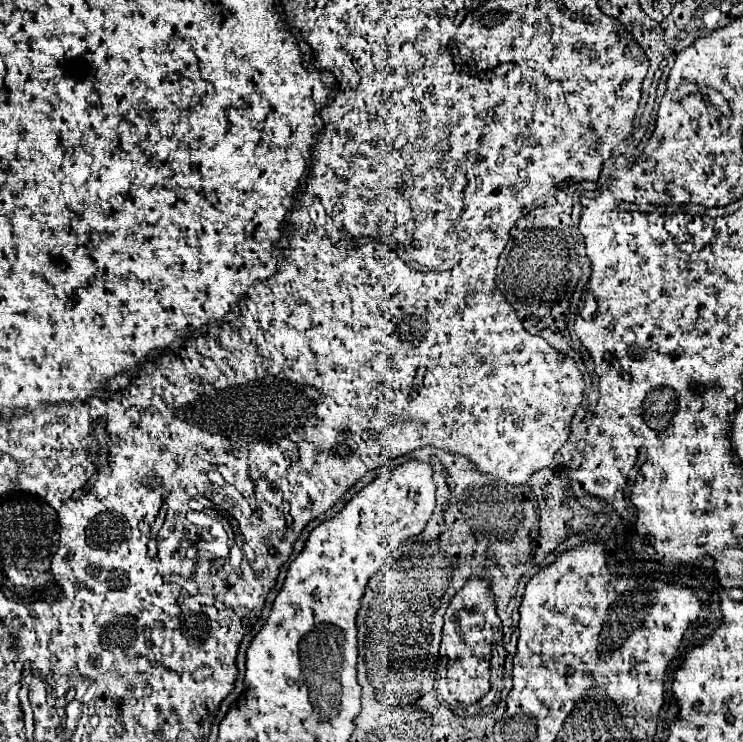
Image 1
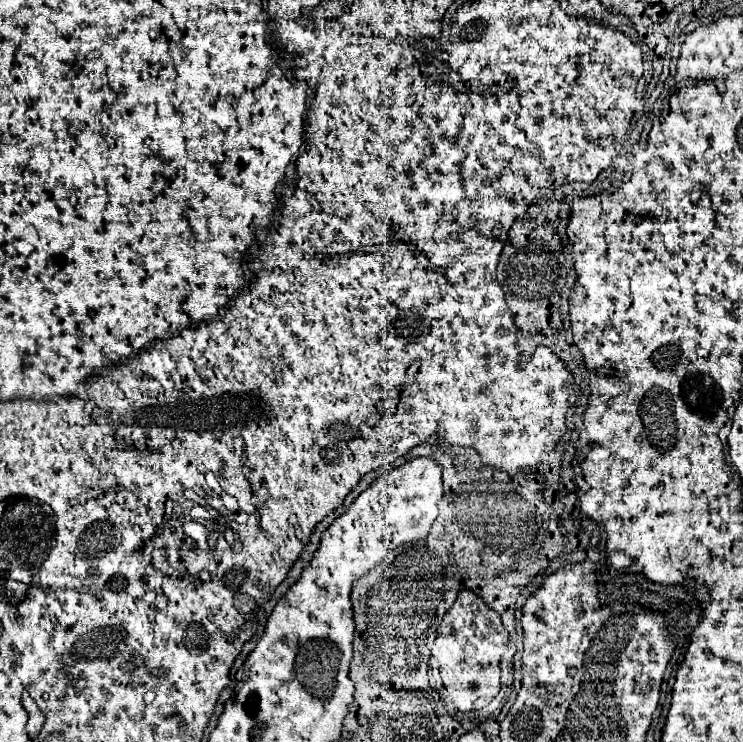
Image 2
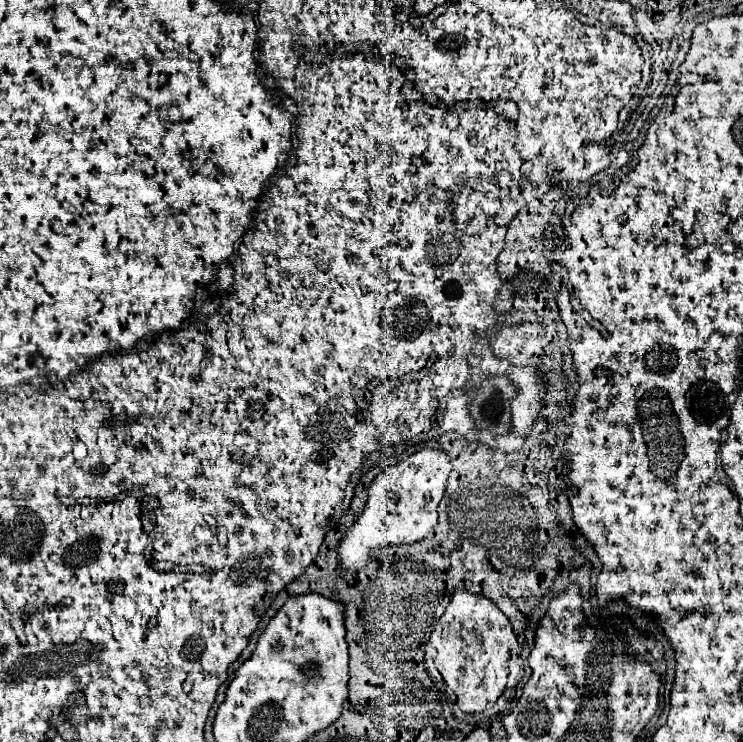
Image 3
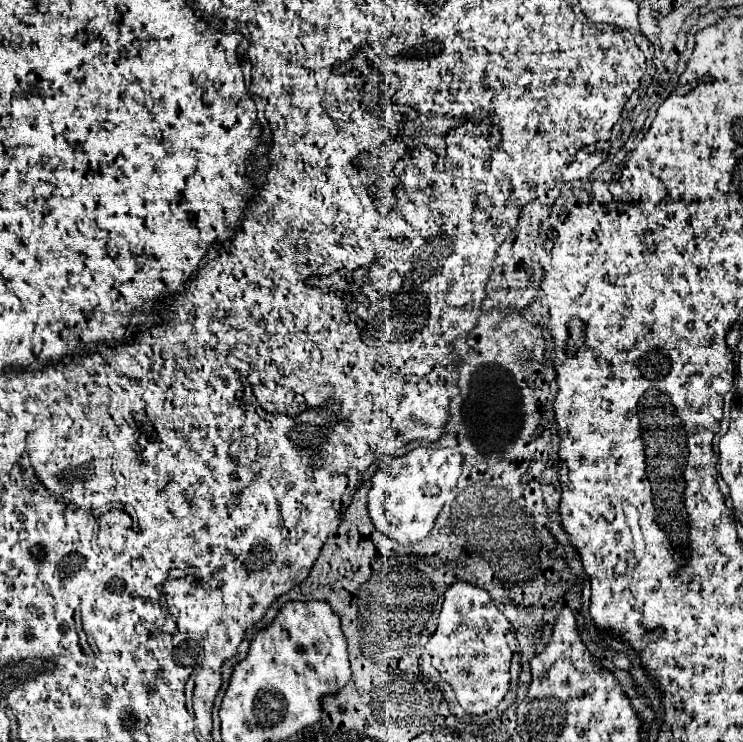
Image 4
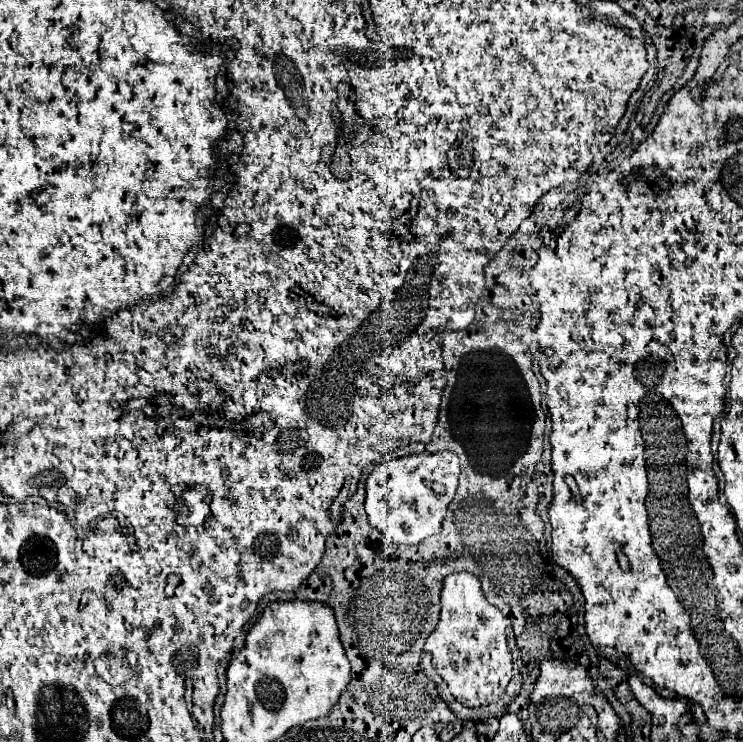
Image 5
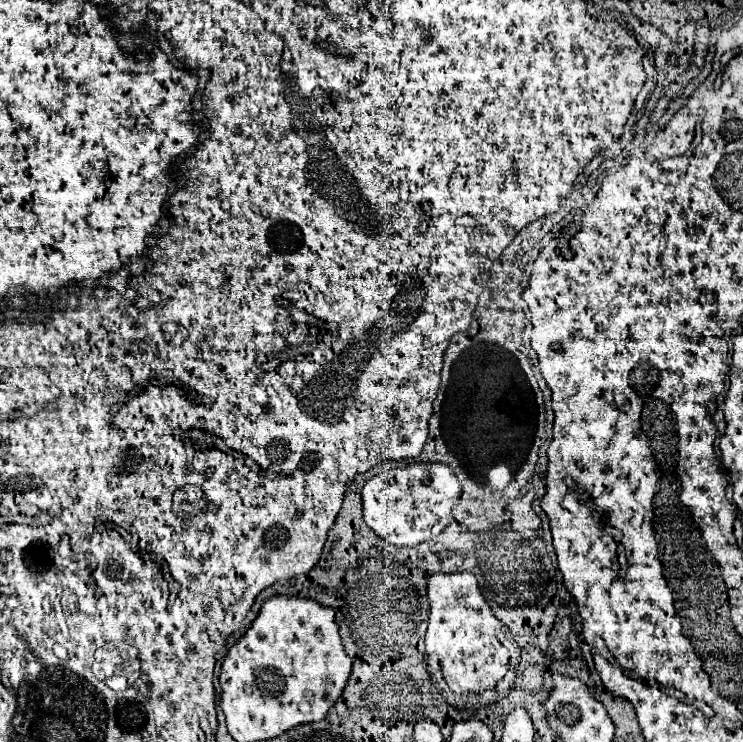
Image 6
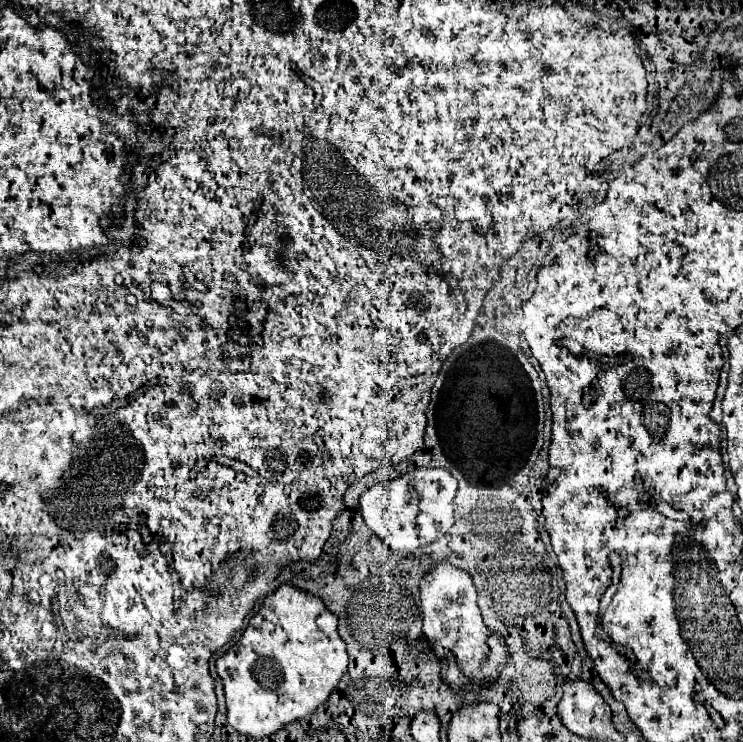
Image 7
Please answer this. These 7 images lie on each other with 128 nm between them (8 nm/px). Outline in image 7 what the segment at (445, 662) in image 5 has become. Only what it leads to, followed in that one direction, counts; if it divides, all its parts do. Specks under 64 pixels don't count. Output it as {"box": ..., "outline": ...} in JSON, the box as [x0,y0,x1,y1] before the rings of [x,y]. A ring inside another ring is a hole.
{"box":[420,562,490,676],"outline":[[[448,562],[434,566],[420,582],[420,602],[422,602],[422,612],[424,612],[424,634],[434,644],[434,650],[448,650],[454,654],[462,674],[466,674],[466,676],[478,674],[480,666],[486,662],[488,652],[490,652],[490,648],[486,644],[486,640],[490,636],[490,628],[482,620],[476,598],[478,598],[478,592],[476,592],[476,586],[472,582],[472,576],[464,570],[448,564]]]}

